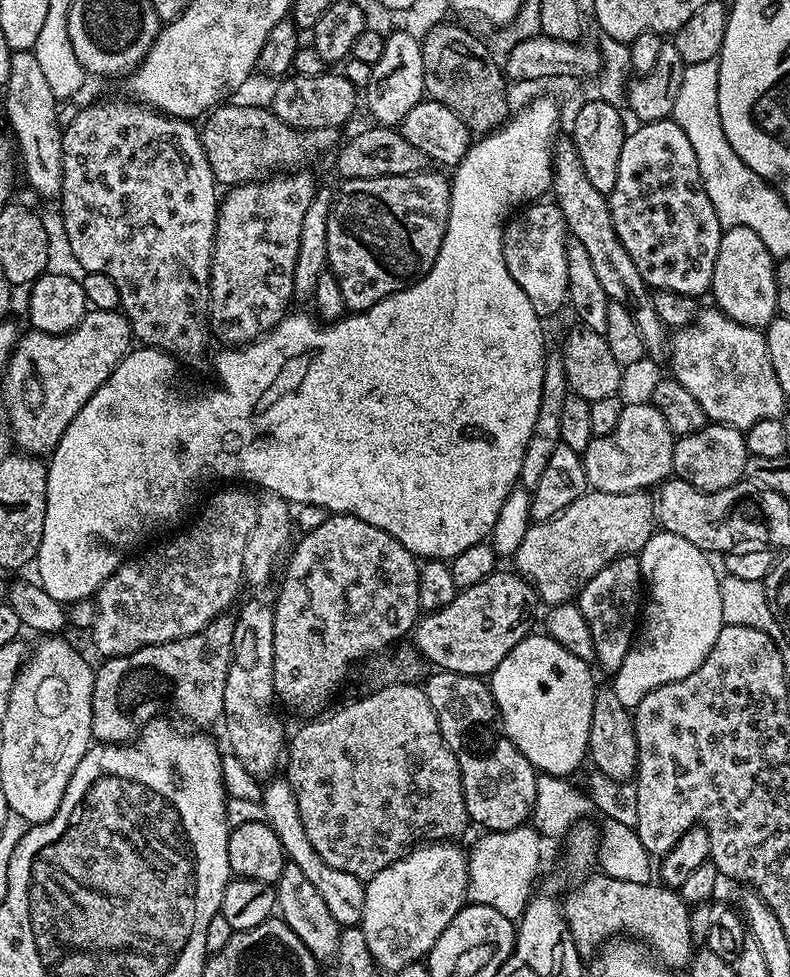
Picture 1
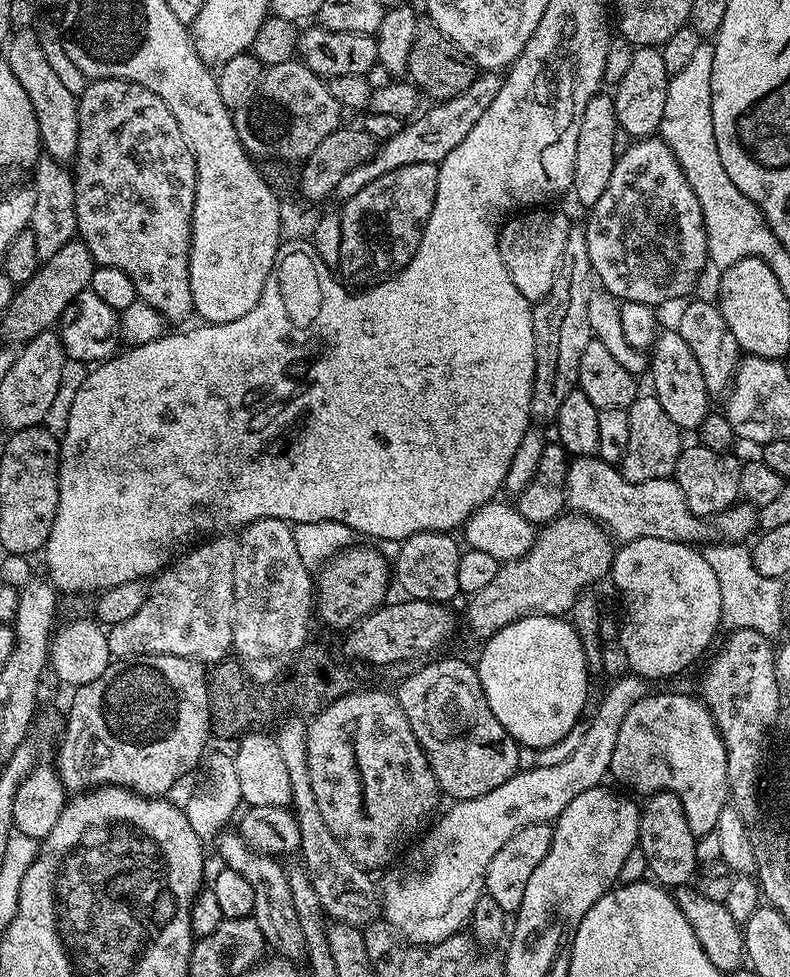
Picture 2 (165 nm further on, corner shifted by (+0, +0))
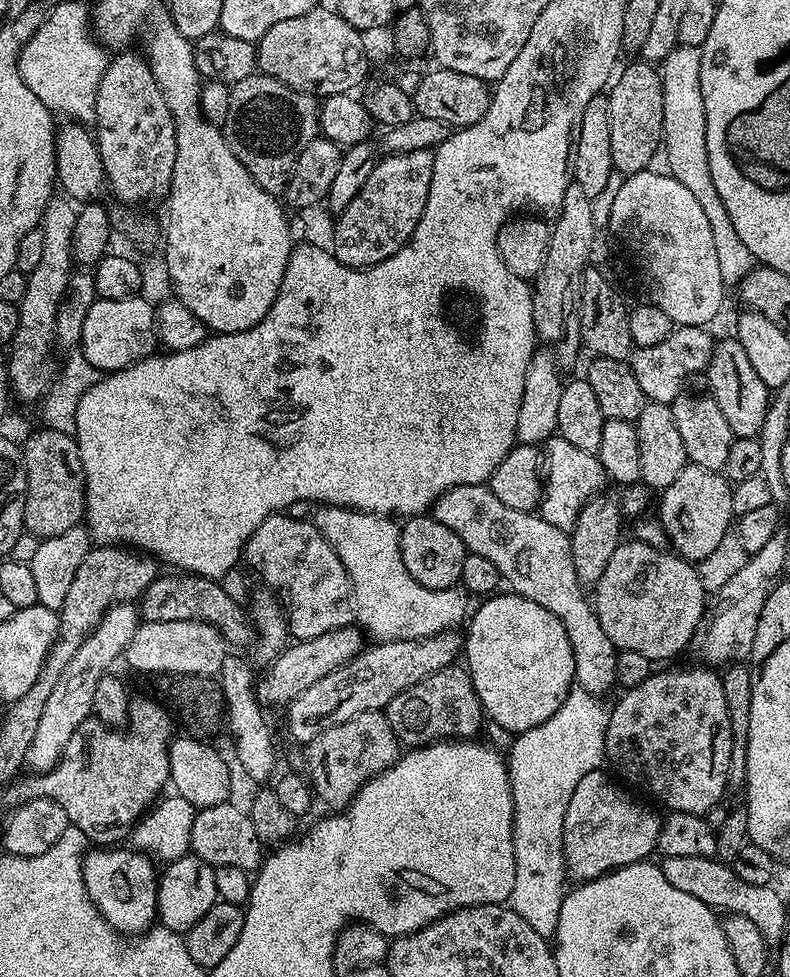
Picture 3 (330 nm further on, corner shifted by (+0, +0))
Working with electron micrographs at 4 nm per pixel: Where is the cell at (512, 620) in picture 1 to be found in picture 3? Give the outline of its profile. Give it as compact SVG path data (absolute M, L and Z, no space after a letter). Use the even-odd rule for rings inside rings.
M356 626L330 630L326 634L318 634L318 638L289 643L284 651L276 655L265 667L268 669L264 673L262 671L259 673L256 681L256 699L264 706L269 706L268 704L287 706L294 698L298 698L298 694L302 694L302 690L306 690L306 686L314 686L318 678L326 678L326 674L353 660L365 647L365 633Z

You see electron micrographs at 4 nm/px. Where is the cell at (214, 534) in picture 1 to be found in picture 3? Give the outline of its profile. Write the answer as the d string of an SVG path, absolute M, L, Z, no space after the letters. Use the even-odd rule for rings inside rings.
M205 620L144 622L126 646L122 657L136 672L169 672L169 677L211 676L219 673L226 655L222 634Z

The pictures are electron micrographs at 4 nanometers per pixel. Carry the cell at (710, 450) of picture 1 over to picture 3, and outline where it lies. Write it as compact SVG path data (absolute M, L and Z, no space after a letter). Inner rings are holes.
M689 462L685 464L682 474L678 474L670 486L663 488L659 496L659 524L668 536L671 551L683 560L705 560L733 527L732 484L715 468L703 468Z

